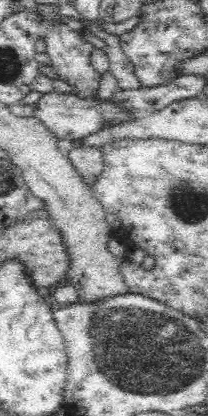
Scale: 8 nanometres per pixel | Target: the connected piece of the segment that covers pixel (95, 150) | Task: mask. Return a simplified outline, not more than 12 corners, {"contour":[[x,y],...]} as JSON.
{"contour":[[75,146],[67,159],[93,187],[104,168],[98,147]]}

